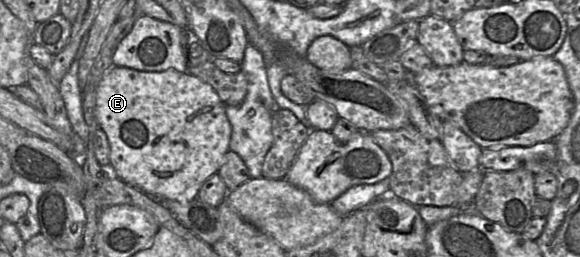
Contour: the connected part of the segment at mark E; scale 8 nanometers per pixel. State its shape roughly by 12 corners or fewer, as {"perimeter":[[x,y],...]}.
{"perimeter":[[112,66],[96,116],[113,174],[198,198],[230,150],[226,104],[175,69]]}

